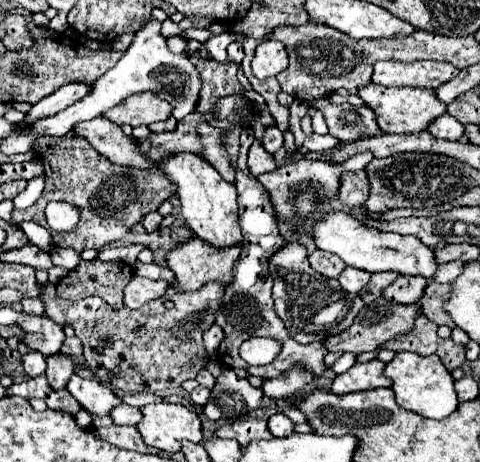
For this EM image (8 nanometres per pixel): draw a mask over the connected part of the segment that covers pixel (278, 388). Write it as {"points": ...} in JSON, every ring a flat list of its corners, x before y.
{"points":[[294,368,292,372,286,372,284,376,264,380,262,390,264,390,264,396,268,398,286,398,286,396,296,394,300,388,304,388,312,378,314,376,310,372]]}

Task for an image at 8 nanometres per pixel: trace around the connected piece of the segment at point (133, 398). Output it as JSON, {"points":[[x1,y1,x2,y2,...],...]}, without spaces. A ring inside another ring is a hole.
{"points":[[144,392,133,395,125,394,122,397,120,396,120,400,127,405,136,406,138,408,141,408,147,404,165,402,162,397,150,393,145,394]]}

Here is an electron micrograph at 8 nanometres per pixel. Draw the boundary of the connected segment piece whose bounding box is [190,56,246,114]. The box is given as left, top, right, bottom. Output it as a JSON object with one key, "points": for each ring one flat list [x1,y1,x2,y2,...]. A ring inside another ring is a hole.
{"points":[[190,56,190,62,196,66,202,88,200,88,200,98,196,102,194,112,198,114,216,114,216,104,224,96,232,94,244,94,244,86,238,82,236,72,238,64,234,62,216,62,212,58,198,58]]}

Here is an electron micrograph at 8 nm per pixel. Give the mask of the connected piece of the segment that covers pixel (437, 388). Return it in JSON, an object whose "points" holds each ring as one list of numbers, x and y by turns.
{"points":[[398,352,394,360,386,364,384,374,394,382,392,390,396,394,396,400,406,410,418,412,420,416,426,418,446,418,458,406,454,378,444,368,444,364,440,364,438,356,418,356,416,352]]}

